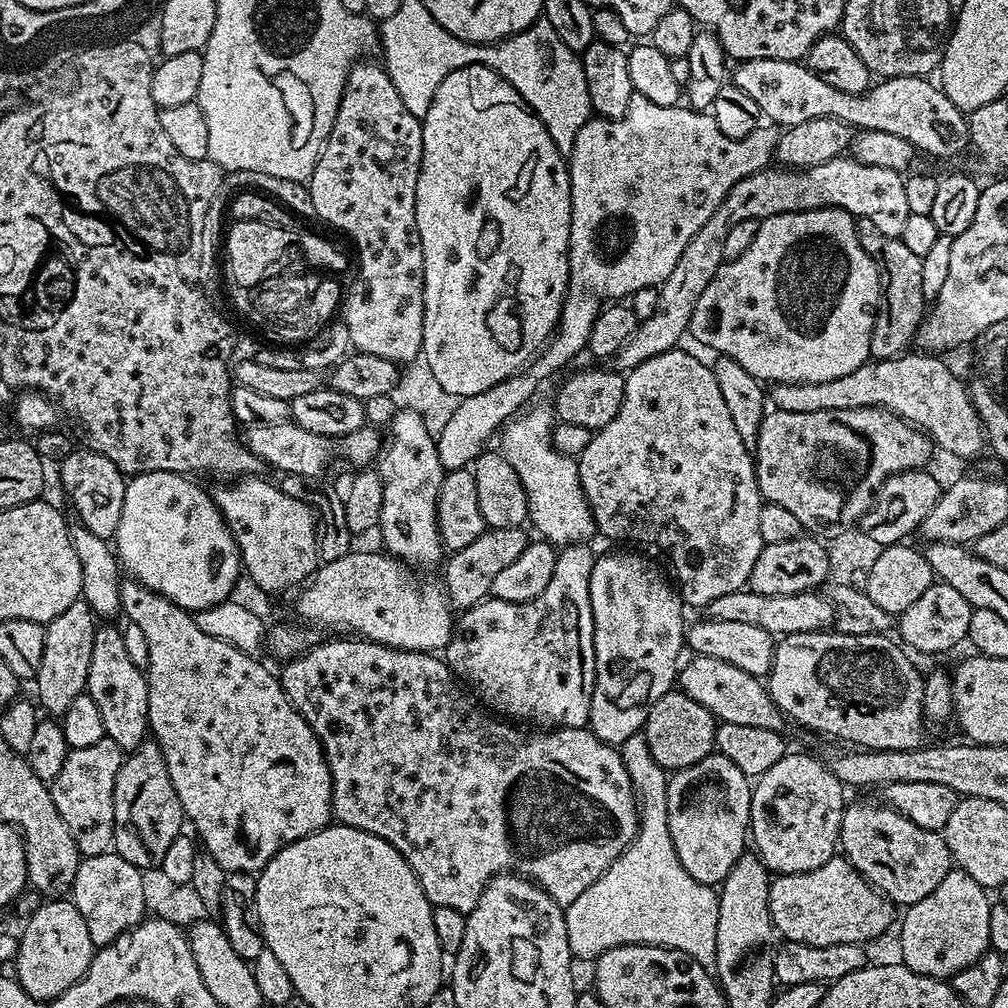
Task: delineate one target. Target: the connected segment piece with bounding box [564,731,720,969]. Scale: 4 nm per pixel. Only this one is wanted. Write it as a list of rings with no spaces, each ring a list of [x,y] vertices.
[[[643,731],[631,734],[630,738],[626,738],[624,742],[619,744],[618,751],[626,768],[626,774],[630,776],[632,790],[636,793],[640,827],[636,830],[636,837],[628,844],[628,849],[622,852],[618,859],[593,884],[586,886],[586,890],[582,890],[582,894],[578,894],[578,898],[574,898],[574,902],[570,902],[564,908],[566,938],[570,942],[570,950],[577,961],[588,960],[588,962],[592,962],[595,961],[596,957],[601,956],[603,952],[610,950],[614,946],[622,946],[623,944],[657,944],[660,948],[682,950],[690,958],[694,958],[700,963],[703,968],[711,969],[716,963],[716,935],[718,934],[718,902],[720,901],[720,897],[713,885],[698,882],[694,878],[690,878],[690,874],[686,874],[686,870],[674,850],[674,842],[670,838],[670,814],[668,813],[669,773],[662,766],[658,766],[658,762],[654,762],[654,754],[650,754],[650,746],[646,742]]]

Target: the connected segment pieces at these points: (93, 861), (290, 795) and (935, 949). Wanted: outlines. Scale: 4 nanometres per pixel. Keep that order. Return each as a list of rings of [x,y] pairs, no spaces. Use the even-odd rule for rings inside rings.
[[[114,850],[81,859],[70,899],[76,905],[78,914],[86,918],[86,930],[90,930],[90,938],[96,946],[114,942],[146,916],[142,896],[142,871],[126,862],[126,858],[122,858]]]
[[[124,578],[120,581],[120,607],[122,609],[123,615],[129,616],[134,623],[140,627],[140,632],[144,635],[144,644],[148,647],[148,668],[146,664],[146,675],[148,677],[148,726],[151,735],[154,737],[156,745],[162,750],[164,755],[164,761],[166,762],[166,770],[170,770],[170,782],[174,782],[174,794],[178,794],[178,802],[182,802],[182,810],[184,811],[187,823],[192,824],[191,831],[195,833],[198,837],[199,843],[202,845],[203,851],[211,854],[218,865],[224,868],[227,873],[230,872],[250,872],[253,874],[259,873],[261,868],[266,867],[270,862],[270,858],[274,858],[274,854],[278,854],[287,844],[293,844],[298,842],[302,838],[306,838],[310,834],[315,832],[321,832],[323,828],[329,827],[330,821],[333,819],[332,814],[332,775],[328,769],[328,763],[324,757],[324,751],[320,745],[320,739],[314,734],[314,730],[306,722],[306,718],[302,718],[302,714],[297,710],[294,705],[288,701],[288,695],[284,692],[284,687],[281,686],[278,679],[277,673],[271,672],[264,664],[259,664],[256,661],[257,657],[251,652],[243,652],[238,650],[230,642],[222,642],[218,638],[210,638],[210,634],[205,634],[203,630],[198,630],[196,625],[196,618],[193,613],[187,612],[182,606],[178,606],[174,602],[170,602],[162,594],[158,594],[154,590],[150,590],[145,584],[140,584],[138,581],[131,578]]]
[[[953,870],[942,878],[934,894],[926,894],[922,902],[907,905],[904,921],[898,924],[902,938],[904,965],[912,972],[948,980],[960,970],[966,970],[989,951],[990,910],[993,901],[981,884],[970,874]]]

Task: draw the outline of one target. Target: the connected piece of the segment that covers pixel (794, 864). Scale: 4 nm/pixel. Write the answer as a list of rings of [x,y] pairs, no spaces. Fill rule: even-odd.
[[[802,753],[785,754],[766,774],[755,781],[752,790],[752,823],[750,825],[750,840],[756,848],[755,855],[765,864],[769,873],[789,876],[799,872],[809,872],[822,866],[827,860],[837,855],[840,843],[840,827],[846,807],[844,800],[845,785],[834,778],[823,759],[815,760],[812,756]]]

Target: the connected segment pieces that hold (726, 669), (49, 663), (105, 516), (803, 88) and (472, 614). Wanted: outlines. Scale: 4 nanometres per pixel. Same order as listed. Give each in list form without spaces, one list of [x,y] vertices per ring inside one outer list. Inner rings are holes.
[[[693,655],[691,659],[688,665],[685,663],[679,669],[679,691],[694,698],[694,702],[706,706],[706,710],[716,717],[717,721],[725,724],[738,722],[738,726],[759,726],[762,730],[779,733],[785,731],[784,713],[778,710],[767,687],[757,677],[746,674],[746,670],[738,670],[738,666],[730,666],[730,662],[722,662],[718,658]]]
[[[83,598],[66,606],[66,610],[58,614],[58,618],[46,625],[46,646],[42,646],[42,666],[38,666],[38,674],[34,681],[36,692],[40,695],[38,704],[43,711],[45,708],[46,711],[53,712],[56,718],[63,717],[66,706],[70,706],[74,698],[85,695],[90,654],[94,650],[94,634],[97,627],[98,618]]]
[[[73,450],[58,464],[60,484],[76,511],[75,519],[90,530],[90,534],[98,534],[98,538],[111,541],[118,530],[118,517],[122,515],[122,498],[126,477],[123,472],[102,454],[91,450]]]
[[[754,58],[753,60],[739,61],[739,63],[731,69],[730,84],[731,87],[742,90],[742,94],[747,94],[747,96],[757,104],[760,115],[765,121],[771,122],[773,125],[779,126],[781,129],[786,129],[790,126],[798,126],[798,122],[810,122],[812,118],[838,118],[842,122],[846,122],[854,130],[863,130],[865,132],[886,130],[886,134],[898,134],[898,138],[906,138],[906,142],[910,142],[913,148],[916,149],[917,153],[924,155],[925,152],[926,155],[937,156],[940,160],[952,160],[955,156],[962,155],[964,151],[967,153],[970,148],[968,121],[965,113],[961,112],[958,106],[954,106],[954,102],[950,102],[950,98],[946,95],[943,88],[937,86],[931,79],[922,76],[890,76],[881,79],[879,82],[873,83],[866,92],[846,94],[846,90],[838,90],[834,86],[828,85],[827,82],[822,82],[822,78],[818,78],[818,74],[814,74],[814,70],[810,70],[807,63],[799,60],[779,60],[778,58]]]
[[[587,543],[574,544],[557,555],[550,586],[546,586],[538,598],[521,604],[485,598],[467,609],[461,620],[459,617],[458,627],[447,648],[443,649],[442,656],[452,669],[453,677],[459,678],[465,685],[468,683],[480,695],[485,709],[513,721],[529,720],[532,723],[529,725],[543,726],[548,730],[582,728],[589,723],[595,686],[595,626],[590,598],[594,553],[588,547]]]

